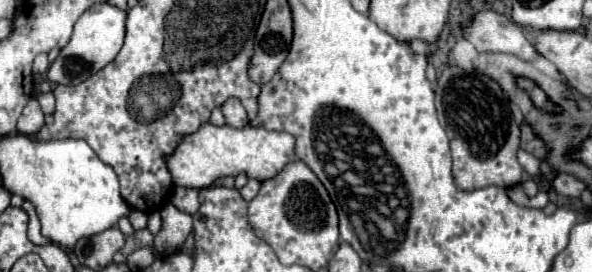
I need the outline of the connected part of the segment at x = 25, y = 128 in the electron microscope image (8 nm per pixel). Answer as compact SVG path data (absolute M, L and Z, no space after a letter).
M31 97L31 101L27 103L27 107L23 109L23 115L19 117L17 129L23 135L35 135L41 127L43 127L43 111L41 111L37 99Z

